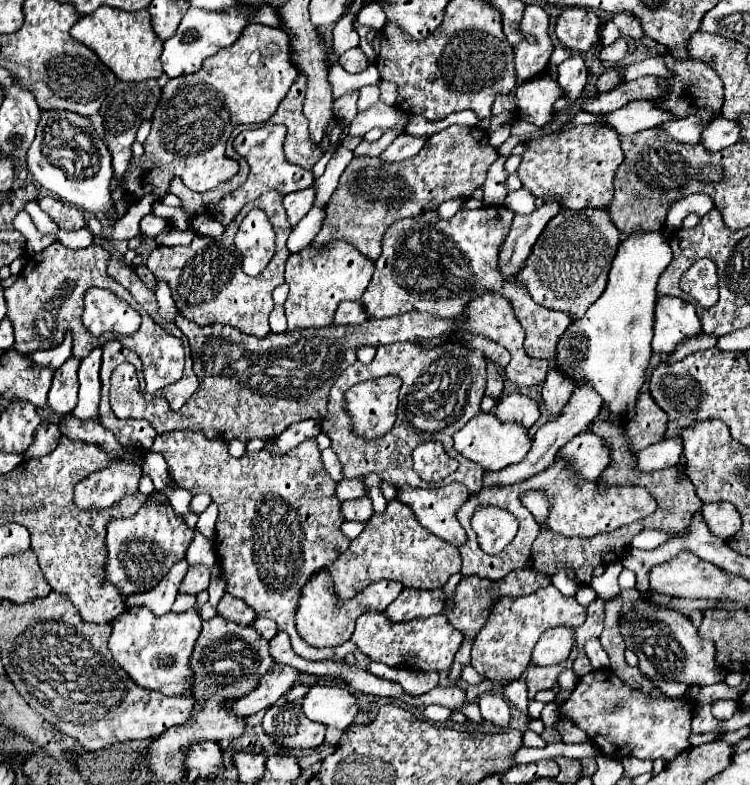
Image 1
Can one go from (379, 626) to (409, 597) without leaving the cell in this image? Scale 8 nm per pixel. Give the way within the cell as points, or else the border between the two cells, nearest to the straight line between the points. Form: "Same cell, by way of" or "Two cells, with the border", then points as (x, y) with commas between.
Two cells, with the border (384, 613), (384, 616), (390, 622), (402, 623), (409, 622), (410, 620), (415, 620), (416, 618), (435, 616), (436, 614), (446, 612)

